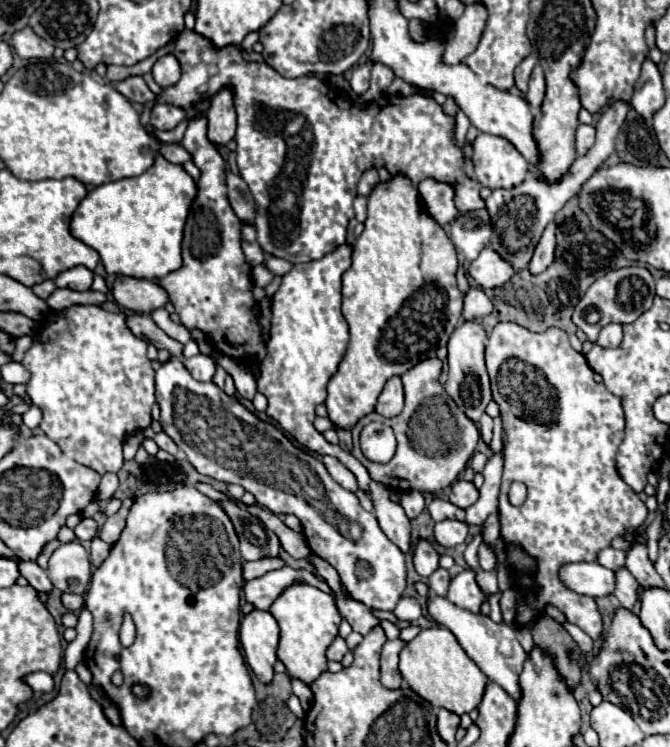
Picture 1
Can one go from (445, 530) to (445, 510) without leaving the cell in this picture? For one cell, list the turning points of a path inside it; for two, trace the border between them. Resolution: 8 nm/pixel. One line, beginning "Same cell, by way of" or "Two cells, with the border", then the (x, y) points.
Two cells, with the border (436, 522), (446, 521), (447, 519), (466, 522)

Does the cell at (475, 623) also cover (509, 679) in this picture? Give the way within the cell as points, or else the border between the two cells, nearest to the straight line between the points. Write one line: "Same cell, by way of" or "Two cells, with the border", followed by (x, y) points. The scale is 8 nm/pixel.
Same cell, by way of (489, 651)

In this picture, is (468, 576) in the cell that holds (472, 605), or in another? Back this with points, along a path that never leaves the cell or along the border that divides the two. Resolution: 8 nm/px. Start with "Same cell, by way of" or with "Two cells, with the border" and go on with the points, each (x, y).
Same cell, by way of (462, 588)

